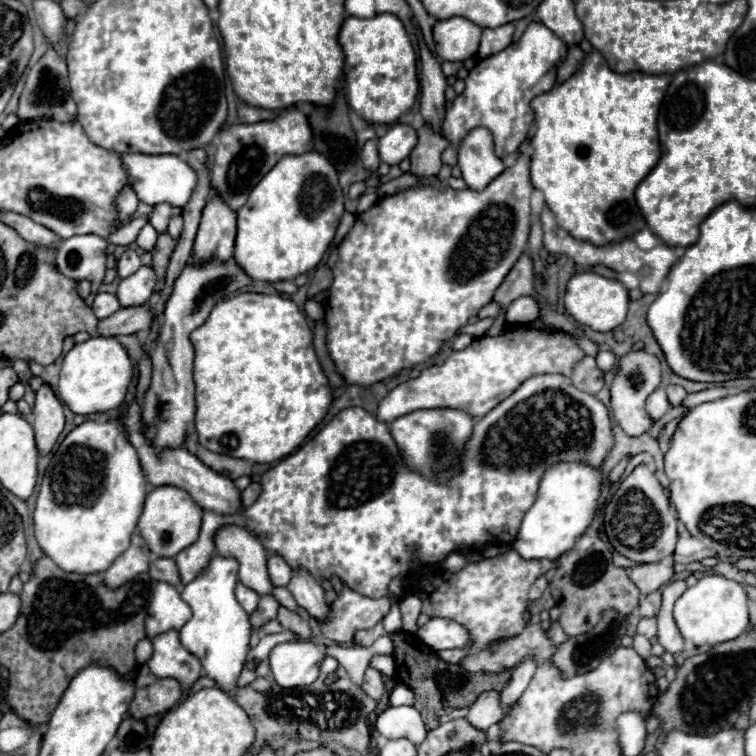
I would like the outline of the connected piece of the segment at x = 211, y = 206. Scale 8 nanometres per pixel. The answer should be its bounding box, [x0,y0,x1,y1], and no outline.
[192,192,236,260]

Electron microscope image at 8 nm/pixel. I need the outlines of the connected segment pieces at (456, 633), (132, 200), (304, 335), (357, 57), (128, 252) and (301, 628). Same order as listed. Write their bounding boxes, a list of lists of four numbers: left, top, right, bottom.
[[416,618,470,652],[116,184,138,222],[194,292,334,464],[338,14,418,124],[116,248,142,278],[278,606,312,640]]

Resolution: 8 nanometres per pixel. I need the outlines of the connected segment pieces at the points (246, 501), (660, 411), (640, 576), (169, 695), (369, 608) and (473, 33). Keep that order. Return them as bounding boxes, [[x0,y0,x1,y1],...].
[[240,482,260,508],[646,386,670,420],[630,561,674,592],[130,664,184,720],[320,586,390,644],[434,16,482,62]]

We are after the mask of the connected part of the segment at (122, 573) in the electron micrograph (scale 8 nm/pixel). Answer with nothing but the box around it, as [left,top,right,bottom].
[102,532,150,588]

